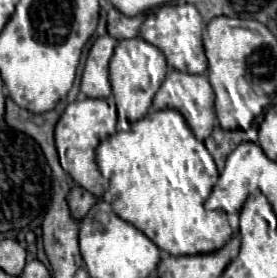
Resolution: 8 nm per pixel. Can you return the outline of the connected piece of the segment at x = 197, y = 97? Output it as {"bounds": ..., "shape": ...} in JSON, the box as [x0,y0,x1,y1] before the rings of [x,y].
{"bounds":[153,71,215,141],"shape":[[[169,71],[169,75],[165,77],[163,85],[159,87],[159,91],[153,99],[153,107],[155,109],[175,109],[175,111],[179,111],[185,117],[193,135],[197,139],[205,141],[211,135],[213,125],[215,125],[213,101],[215,101],[215,93],[209,85],[207,75],[191,75],[191,73],[181,73],[181,71]]]}

